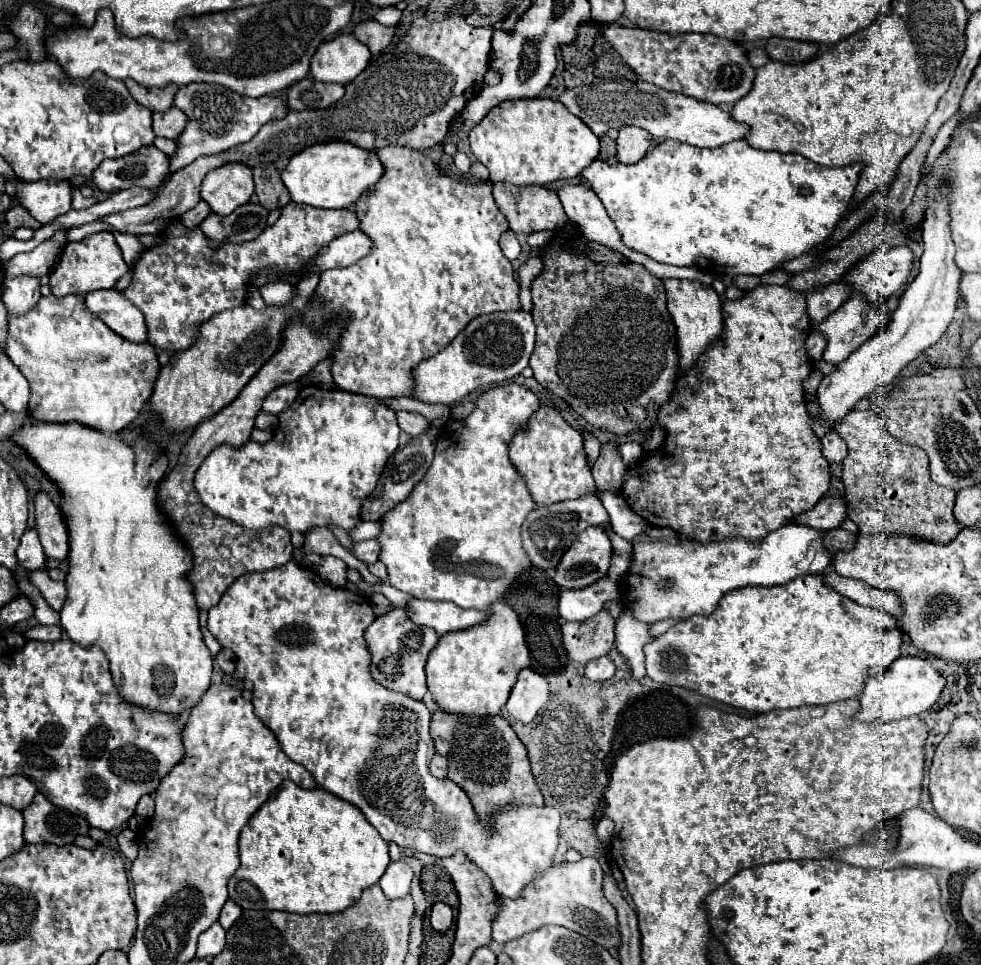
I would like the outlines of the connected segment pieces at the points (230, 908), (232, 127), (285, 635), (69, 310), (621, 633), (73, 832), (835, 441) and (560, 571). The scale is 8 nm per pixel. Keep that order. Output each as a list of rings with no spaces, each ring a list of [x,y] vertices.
[[[230,899],[224,903],[222,907],[222,915],[218,919],[218,923],[224,927],[224,929],[230,929],[232,923],[242,915],[242,909],[236,905],[236,903],[230,903]]]
[[[188,83],[178,87],[174,95],[174,105],[186,115],[188,125],[176,139],[176,153],[170,157],[168,177],[184,169],[186,165],[190,165],[194,159],[202,155],[216,155],[236,145],[248,143],[264,123],[272,119],[284,119],[290,113],[288,101],[280,95],[276,97],[266,95],[266,97],[252,99],[212,83]]]
[[[294,559],[288,561],[282,567],[270,569],[270,571],[262,571],[262,573],[248,573],[242,575],[242,579],[236,579],[230,587],[230,591],[226,591],[226,595],[220,599],[218,605],[214,605],[208,611],[208,631],[214,635],[214,639],[222,645],[232,649],[232,653],[236,655],[236,677],[238,680],[252,681],[254,683],[254,709],[256,715],[260,715],[260,719],[278,735],[278,741],[282,743],[282,749],[286,751],[286,755],[290,759],[294,759],[296,763],[304,765],[316,779],[316,783],[334,793],[336,797],[356,805],[364,817],[378,829],[378,833],[382,835],[384,841],[392,841],[398,847],[404,849],[412,849],[418,853],[426,853],[426,855],[434,855],[434,857],[452,857],[458,851],[462,851],[474,865],[478,865],[492,881],[494,891],[500,897],[510,897],[516,899],[522,891],[522,887],[526,883],[530,883],[530,877],[534,877],[538,871],[546,871],[546,867],[552,867],[554,863],[554,855],[556,855],[556,847],[558,847],[558,823],[560,823],[560,813],[556,807],[526,807],[526,805],[506,805],[506,807],[498,807],[490,819],[490,827],[482,827],[482,823],[476,817],[474,805],[470,803],[468,795],[450,779],[436,779],[428,775],[428,763],[434,757],[434,743],[430,737],[430,709],[422,703],[422,701],[414,701],[414,699],[406,699],[404,695],[394,695],[394,691],[386,691],[386,687],[374,683],[370,679],[370,655],[366,651],[366,639],[364,639],[364,631],[366,627],[374,621],[374,611],[370,611],[370,603],[366,597],[354,595],[346,589],[338,589],[338,587],[330,587],[328,583],[320,581],[316,577],[314,571],[298,565]]]
[[[80,295],[66,297],[40,297],[40,301],[24,315],[8,315],[8,337],[4,353],[22,371],[30,383],[28,412],[38,421],[68,423],[78,421],[100,431],[120,431],[132,423],[148,397],[152,395],[154,381],[160,371],[154,347],[150,343],[130,343],[120,335],[114,335],[84,303]]]
[[[622,607],[622,613],[618,617],[616,623],[616,649],[630,659],[632,663],[632,677],[634,679],[642,679],[646,673],[644,665],[642,665],[642,647],[652,641],[650,633],[648,633],[648,625],[646,623],[638,623],[634,619],[634,615],[630,615],[630,611],[626,611],[626,607]]]
[[[36,793],[34,801],[22,811],[26,843],[68,845],[74,837],[88,833],[88,823],[68,811],[54,807],[44,795]]]
[[[830,431],[830,433],[826,433],[820,441],[822,441],[822,453],[824,453],[824,457],[826,457],[828,461],[836,461],[836,463],[840,463],[840,461],[848,455],[846,443],[840,439],[838,433]]]
[[[588,527],[564,551],[556,567],[556,585],[564,589],[584,589],[606,575],[612,545],[602,527]]]

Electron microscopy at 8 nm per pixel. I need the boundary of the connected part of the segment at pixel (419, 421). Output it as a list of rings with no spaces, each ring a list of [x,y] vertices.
[[[398,411],[396,421],[398,421],[400,429],[406,431],[410,437],[416,437],[416,435],[424,433],[426,427],[428,427],[426,417],[422,417],[420,413],[410,413],[410,411]]]

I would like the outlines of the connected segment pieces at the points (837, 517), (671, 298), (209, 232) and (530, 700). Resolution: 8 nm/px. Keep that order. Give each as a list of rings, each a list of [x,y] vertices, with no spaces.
[[[822,497],[814,509],[804,511],[798,517],[792,517],[794,523],[814,527],[818,531],[840,527],[844,519],[846,519],[846,501],[842,497]]]
[[[666,279],[664,287],[668,295],[668,311],[678,331],[680,375],[684,375],[694,365],[694,359],[702,355],[706,343],[712,343],[722,333],[722,301],[712,287],[692,279]]]
[[[246,203],[226,219],[218,219],[218,215],[208,215],[200,229],[210,241],[210,247],[218,249],[224,243],[240,245],[246,241],[254,241],[264,231],[266,219],[268,213],[262,205]]]
[[[522,669],[518,673],[516,685],[510,691],[506,709],[514,719],[522,723],[530,723],[544,705],[548,693],[550,693],[548,685],[542,681],[542,677],[536,671]]]

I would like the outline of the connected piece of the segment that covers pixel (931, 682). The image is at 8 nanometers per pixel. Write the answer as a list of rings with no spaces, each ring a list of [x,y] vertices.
[[[898,657],[884,673],[864,681],[864,689],[860,695],[860,709],[854,715],[854,719],[866,723],[876,723],[876,721],[888,723],[912,715],[920,715],[938,701],[944,685],[946,685],[944,677],[936,669],[932,669],[932,665],[926,659]]]

